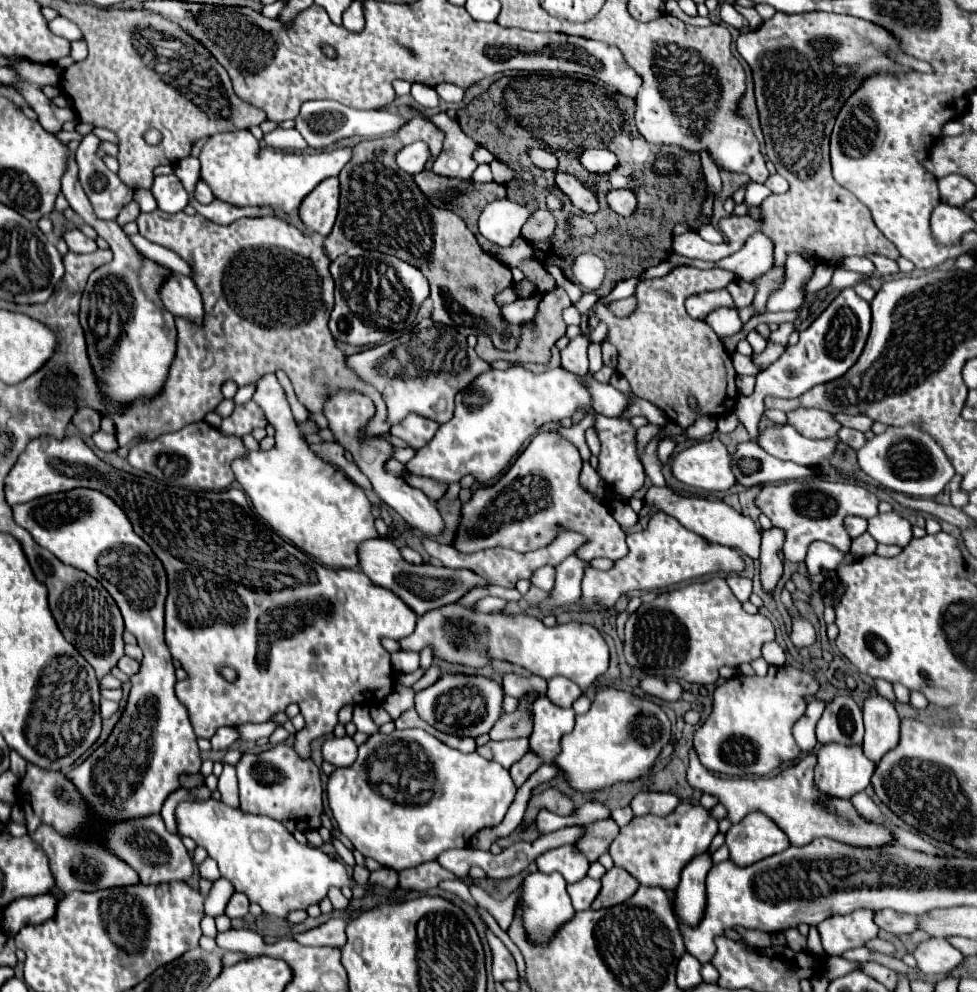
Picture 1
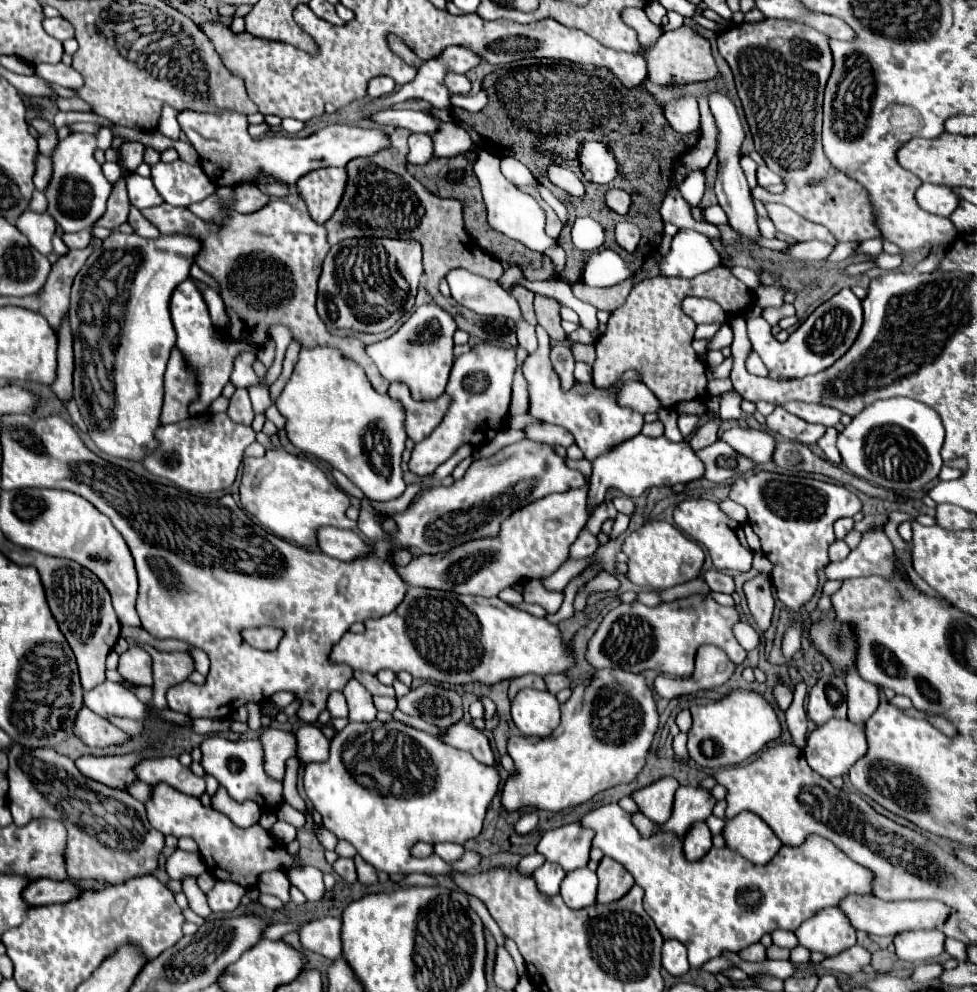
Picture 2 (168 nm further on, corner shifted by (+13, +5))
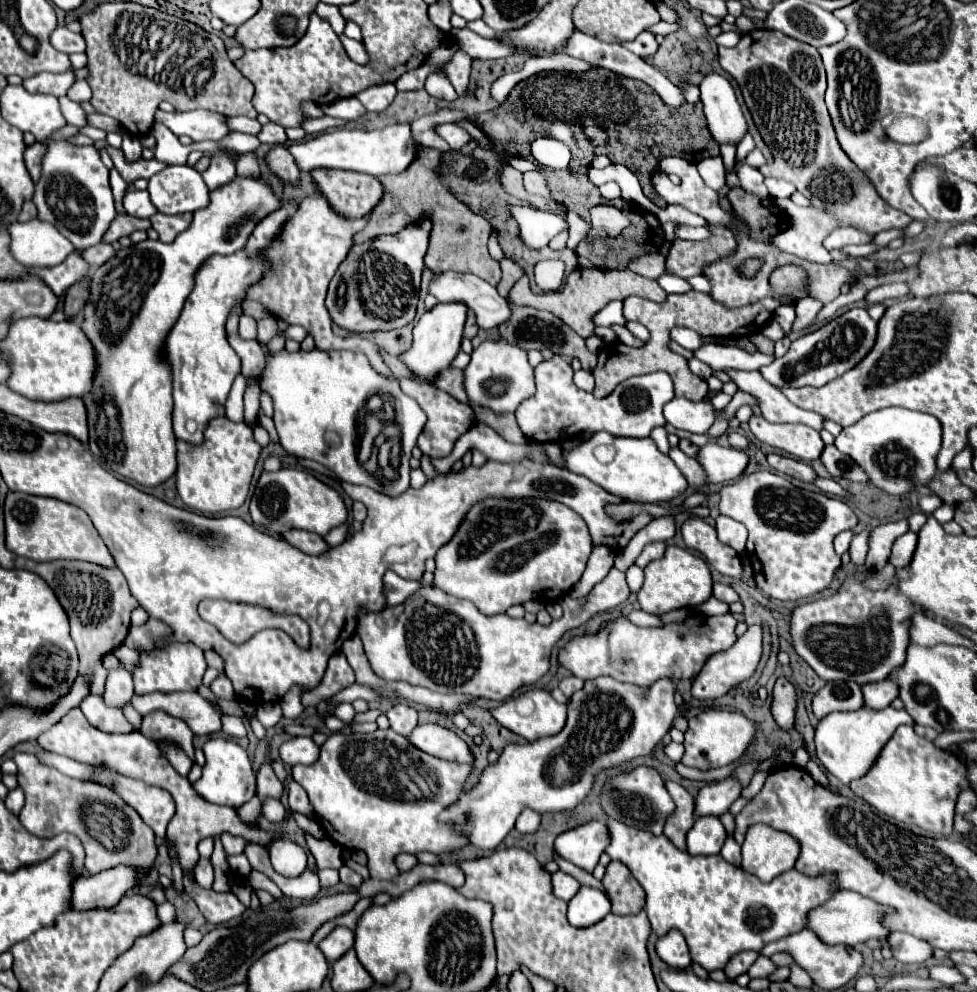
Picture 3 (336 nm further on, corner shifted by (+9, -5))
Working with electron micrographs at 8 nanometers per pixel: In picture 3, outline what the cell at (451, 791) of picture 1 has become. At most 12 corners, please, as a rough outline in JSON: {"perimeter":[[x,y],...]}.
{"perimeter":[[391,729],[293,765],[323,833],[395,879],[469,841],[437,815],[471,771]]}

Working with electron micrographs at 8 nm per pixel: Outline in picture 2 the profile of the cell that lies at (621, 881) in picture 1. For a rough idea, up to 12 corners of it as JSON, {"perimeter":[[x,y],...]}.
{"perimeter":[[603,857],[597,867],[597,901],[613,903],[633,887],[633,875]]}

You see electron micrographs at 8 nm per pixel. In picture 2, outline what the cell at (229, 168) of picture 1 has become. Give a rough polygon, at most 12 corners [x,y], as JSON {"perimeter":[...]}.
{"perimeter":[[181,111],[217,187],[295,185],[389,147],[381,129],[327,125],[309,137],[247,133],[245,115]]}

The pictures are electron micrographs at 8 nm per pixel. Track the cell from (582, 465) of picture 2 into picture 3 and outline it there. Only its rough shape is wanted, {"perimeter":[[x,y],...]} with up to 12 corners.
{"perimeter":[[475,423],[459,437],[449,456],[432,458],[445,474],[469,449],[481,449],[493,461],[547,463],[537,445],[505,443],[491,427]]}

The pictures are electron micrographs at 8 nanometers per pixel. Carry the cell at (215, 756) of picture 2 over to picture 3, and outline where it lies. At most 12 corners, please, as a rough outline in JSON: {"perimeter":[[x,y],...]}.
{"perimeter":[[231,739],[203,745],[193,783],[209,803],[235,809],[255,795],[245,749]]}

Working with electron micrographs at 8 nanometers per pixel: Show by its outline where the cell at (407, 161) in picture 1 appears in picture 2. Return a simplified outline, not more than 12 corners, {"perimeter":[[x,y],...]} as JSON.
{"perimeter":[[411,133],[409,165],[425,165],[433,155],[429,135]]}

